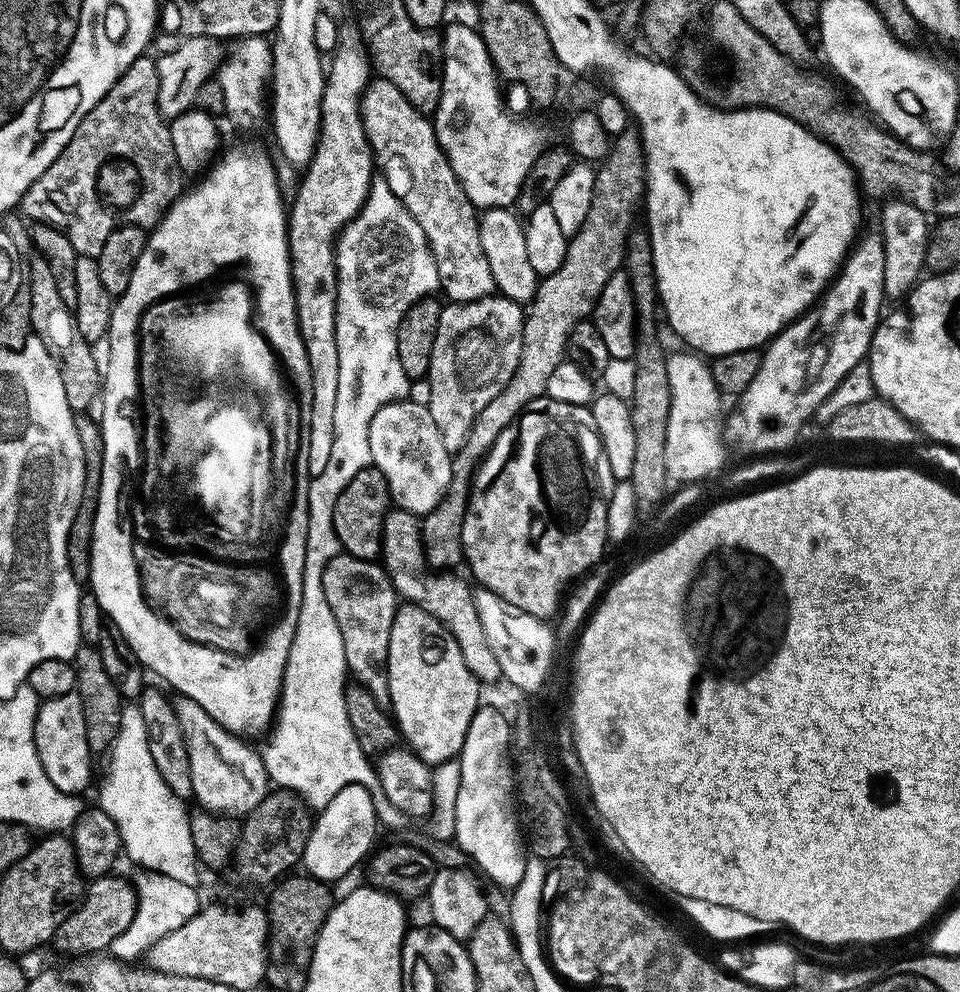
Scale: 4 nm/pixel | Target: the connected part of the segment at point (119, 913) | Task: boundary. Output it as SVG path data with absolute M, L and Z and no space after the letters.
M117 874L99 876L87 885L84 900L75 905L72 912L58 926L54 937L64 952L84 952L83 954L100 954L111 949L114 938L134 922L136 913L136 889L131 879L123 880Z

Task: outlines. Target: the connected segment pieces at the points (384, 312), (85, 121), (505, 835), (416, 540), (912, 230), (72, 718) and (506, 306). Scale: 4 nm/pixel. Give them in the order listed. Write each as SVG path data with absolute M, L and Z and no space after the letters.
M383 178L373 179L370 190L368 191L366 202L362 206L362 210L339 234L336 242L336 277L338 278L338 286L336 287L338 399L334 405L334 447L330 450L330 462L326 462L326 470L322 470L322 474L313 476L308 481L310 526L306 526L306 566L304 567L304 573L302 574L302 606L298 610L298 622L296 623L296 629L294 630L294 642L290 642L290 658L286 658L286 670L284 671L284 677L282 678L280 702L276 705L274 723L271 725L270 731L267 733L267 736L269 735L268 741L265 742L264 748L262 747L262 755L264 758L264 765L268 771L269 781L271 781L277 789L286 792L293 792L296 796L299 796L300 799L308 805L309 809L319 810L326 807L330 802L330 798L334 798L334 794L338 794L338 790L342 790L342 786L357 784L358 786L366 786L366 790L370 790L370 798L374 802L374 810L376 811L376 819L381 825L383 825L383 827L385 824L388 828L401 827L400 829L403 829L405 827L403 824L406 824L406 817L392 805L390 798L386 798L386 794L380 785L380 780L376 777L376 770L373 761L358 746L358 738L354 738L354 730L350 726L350 718L346 718L346 698L344 697L344 690L346 687L346 677L349 675L346 662L346 652L343 649L342 633L334 618L334 610L330 610L330 602L326 602L326 593L322 590L322 574L326 570L330 558L341 555L342 552L339 538L334 530L335 502L338 501L338 496L342 494L342 490L349 485L350 480L354 478L360 470L372 464L372 455L370 454L370 422L374 418L374 414L378 414L378 410L382 410L382 406L392 404L395 400L405 399L405 397L409 395L408 387L410 387L410 381L406 374L406 370L402 370L402 362L398 362L398 326L402 322L406 310L410 310L410 306L414 306L414 302L418 302L423 296L433 295L433 293L440 288L438 266L434 262L432 252L428 249L428 239L426 238L426 234L422 234L422 226L418 226L418 222L414 222L414 218L406 210L403 200L399 200L394 194L394 190L390 190L390 186Z
M203 36L190 38L171 52L163 53L157 64L151 60L151 55L138 57L117 78L110 91L100 99L98 106L94 106L94 110L82 118L78 130L74 130L68 145L62 154L58 154L58 158L54 158L42 178L38 178L34 186L26 190L18 205L19 211L24 211L23 215L29 221L48 224L61 231L70 240L78 256L93 258L102 254L106 238L110 238L110 234L120 225L155 226L182 192L182 172L176 163L170 124L166 118L180 116L195 105L198 90L202 90L206 81L217 75L222 63L220 48L221 41Z
M481 706L476 709L474 718L470 718L470 730L466 730L466 742L458 757L462 783L458 786L458 806L454 806L456 834L454 842L471 858L473 865L481 868L491 883L499 888L511 890L522 882L526 870L526 844L522 839L522 820L518 815L518 800L514 795L516 777L514 760L510 753L514 748L514 728L496 708Z
M393 507L384 516L381 526L381 552L382 563L392 579L392 585L397 597L401 601L416 604L422 610L434 614L442 626L458 642L458 650L462 650L462 658L466 662L466 670L474 674L474 678L481 685L488 686L495 680L501 679L498 661L486 642L485 631L478 619L478 606L474 604L476 593L473 585L467 579L456 576L455 571L440 570L435 572L428 565L424 556L424 543L420 537L421 517L404 508Z
M888 198L883 201L883 204L878 232L884 242L884 269L882 270L884 294L889 301L900 302L920 283L922 273L925 271L924 259L928 249L930 217L928 213L918 210L918 206L914 206L911 200Z
M77 692L41 703L34 722L34 746L38 750L42 770L46 770L46 778L50 778L58 790L83 793L83 788L92 780L94 754L86 742L86 718L82 714L82 702Z
M499 294L486 300L475 300L465 304L448 302L441 307L440 317L438 318L438 334L434 334L434 354L430 354L430 370L426 377L426 385L428 384L426 406L434 418L434 426L438 426L438 434L442 434L442 443L444 443L448 452L454 454L463 446L466 442L466 434L470 434L470 426L474 422L474 418L478 418L478 414L482 414L482 410L486 410L489 402L493 398L498 398L498 394L502 394L502 390L508 385L510 378L514 378L514 370L518 370L518 358L522 354L522 330L524 329L525 315L525 309L521 304Z

